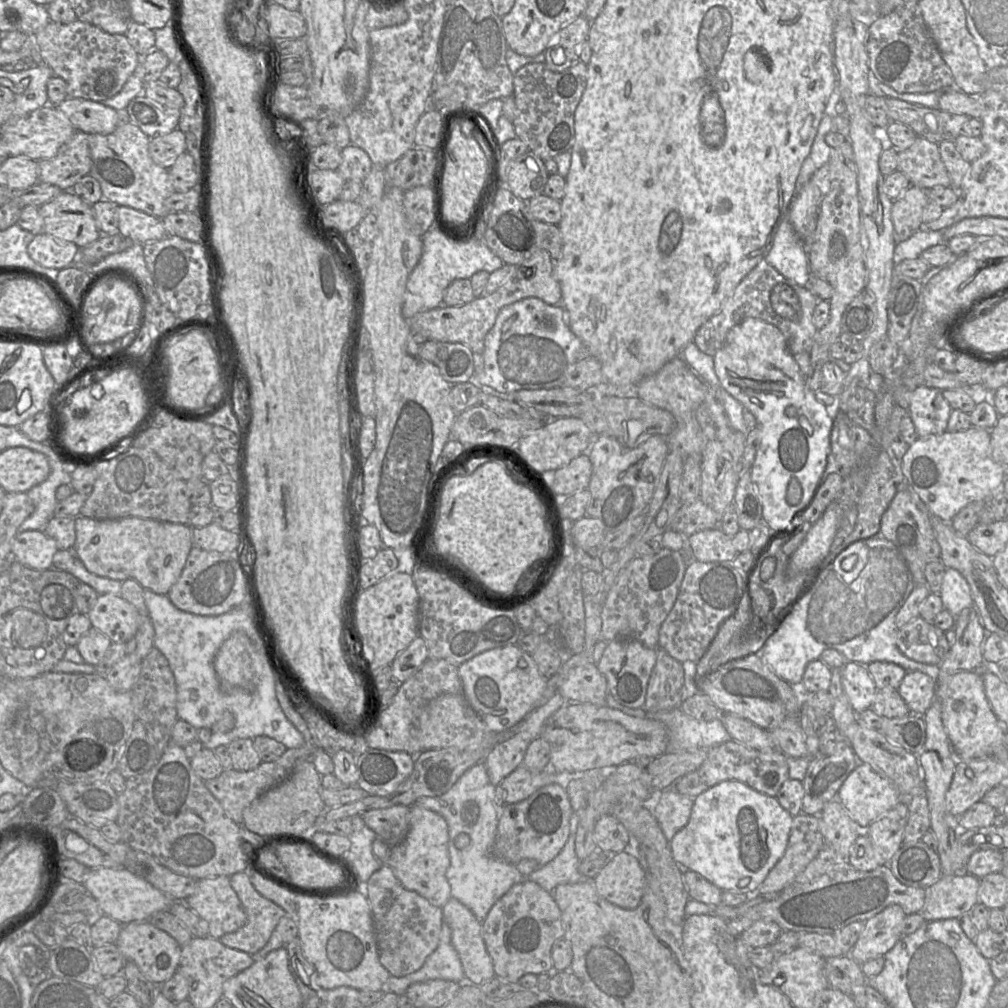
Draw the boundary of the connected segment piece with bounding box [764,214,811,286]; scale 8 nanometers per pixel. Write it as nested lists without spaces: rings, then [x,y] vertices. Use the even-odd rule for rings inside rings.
[[[788,214],[778,225],[764,259],[787,279],[807,285],[811,271],[805,244],[795,233]]]

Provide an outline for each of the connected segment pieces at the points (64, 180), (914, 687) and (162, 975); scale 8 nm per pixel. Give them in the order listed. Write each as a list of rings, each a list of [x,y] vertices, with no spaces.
[[[74,132],[54,157],[40,160],[38,164],[39,182],[56,185],[64,191],[71,190],[91,169],[89,133]]]
[[[920,671],[907,672],[897,691],[911,714],[923,715],[936,698],[936,680]]]
[[[148,921],[122,926],[115,944],[126,961],[134,962],[143,975],[158,986],[168,981],[178,971],[182,946],[168,933]]]

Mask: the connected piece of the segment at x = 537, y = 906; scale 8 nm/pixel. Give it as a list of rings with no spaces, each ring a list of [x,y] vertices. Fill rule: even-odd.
[[[530,880],[512,886],[493,905],[482,923],[482,937],[493,961],[495,976],[512,985],[517,985],[525,974],[552,973],[552,947],[564,934],[561,911],[553,892]]]

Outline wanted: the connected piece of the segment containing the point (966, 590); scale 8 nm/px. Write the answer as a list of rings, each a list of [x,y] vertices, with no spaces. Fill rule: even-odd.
[[[946,567],[939,596],[944,609],[954,618],[965,608],[974,607],[971,590],[962,574],[954,568]]]

